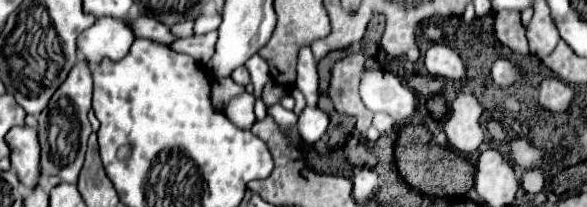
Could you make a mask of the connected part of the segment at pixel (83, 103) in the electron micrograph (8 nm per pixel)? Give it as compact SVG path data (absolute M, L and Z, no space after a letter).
M80 60L68 74L68 80L56 90L56 94L50 100L50 106L46 112L38 116L38 136L42 144L42 174L58 174L64 182L76 184L84 154L86 154L86 140L90 130L88 112L90 112L90 98L92 98L92 76L90 76L90 64L88 60Z

